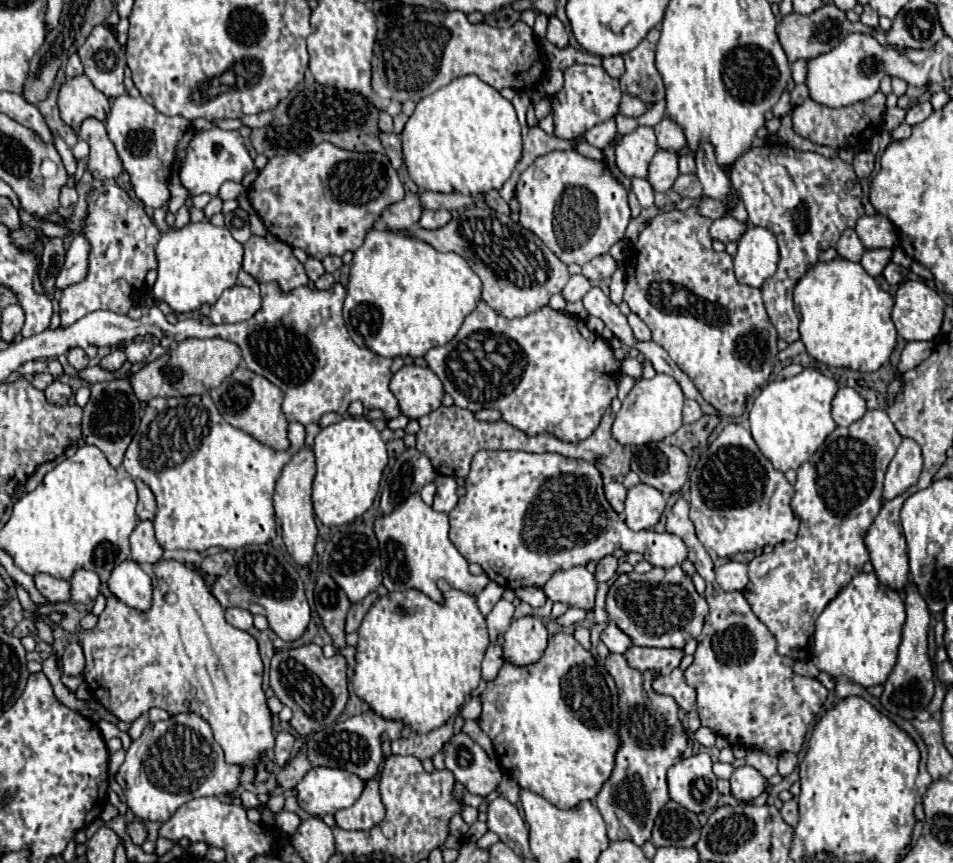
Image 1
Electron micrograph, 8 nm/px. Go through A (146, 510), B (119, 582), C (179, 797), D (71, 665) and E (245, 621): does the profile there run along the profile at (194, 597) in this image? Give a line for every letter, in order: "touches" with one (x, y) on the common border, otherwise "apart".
A: apart
B: touches (134, 607)
C: touches (212, 734)
D: touches (83, 655)
E: touches (231, 623)

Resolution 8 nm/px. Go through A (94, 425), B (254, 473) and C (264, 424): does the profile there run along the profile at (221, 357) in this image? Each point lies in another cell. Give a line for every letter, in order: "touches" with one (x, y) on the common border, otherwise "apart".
A: touches (121, 378)
B: touches (178, 396)
C: touches (226, 377)

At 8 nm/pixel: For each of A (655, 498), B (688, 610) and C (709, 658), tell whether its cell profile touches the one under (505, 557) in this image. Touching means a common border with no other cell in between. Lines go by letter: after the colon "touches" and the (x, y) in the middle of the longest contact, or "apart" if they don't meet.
A: touches (631, 528)
B: touches (666, 567)
C: touches (681, 539)

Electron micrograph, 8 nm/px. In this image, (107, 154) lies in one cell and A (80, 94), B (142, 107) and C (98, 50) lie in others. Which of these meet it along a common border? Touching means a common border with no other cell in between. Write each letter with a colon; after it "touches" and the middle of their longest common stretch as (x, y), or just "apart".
A: touches (90, 117)
B: touches (113, 146)
C: apart

